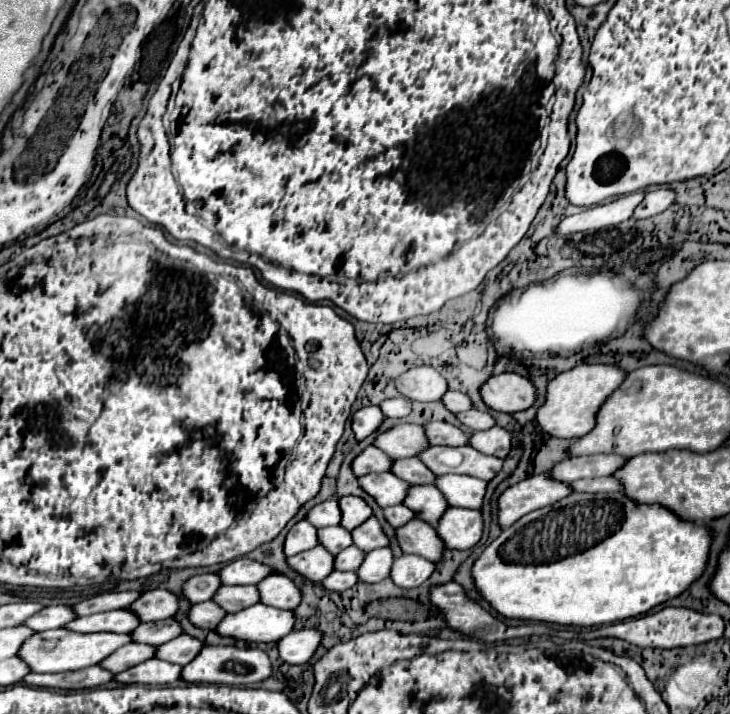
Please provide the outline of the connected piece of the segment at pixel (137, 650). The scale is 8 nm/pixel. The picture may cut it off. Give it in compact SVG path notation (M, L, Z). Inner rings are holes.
M130 642L128 646L122 646L120 650L112 652L108 658L104 658L104 662L100 662L100 666L104 670L110 670L110 672L120 672L120 670L128 670L148 658L152 658L156 648L152 646L144 646L144 644L136 644L136 642Z

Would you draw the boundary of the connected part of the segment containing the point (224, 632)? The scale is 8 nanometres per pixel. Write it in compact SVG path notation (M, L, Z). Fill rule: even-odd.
M254 604L248 606L240 612L226 614L220 624L216 626L216 634L232 640L242 640L242 642L278 642L282 636L286 636L294 626L294 614L290 610L280 610L264 604Z

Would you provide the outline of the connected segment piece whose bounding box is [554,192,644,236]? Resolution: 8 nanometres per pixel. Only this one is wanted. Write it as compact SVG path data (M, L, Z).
M634 192L628 196L620 196L614 202L608 204L600 204L594 208L586 208L578 214L568 216L556 226L556 234L558 236L570 236L576 232L584 232L594 234L602 228L608 226L616 226L624 220L628 220L634 212L634 208L638 206L638 202L644 198L642 192Z

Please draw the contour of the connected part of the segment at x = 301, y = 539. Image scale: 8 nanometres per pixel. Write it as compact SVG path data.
M302 520L302 522L296 522L286 540L284 540L284 554L290 556L290 554L298 554L298 552L304 552L304 550L310 550L312 546L318 544L318 538L316 538L316 528Z

